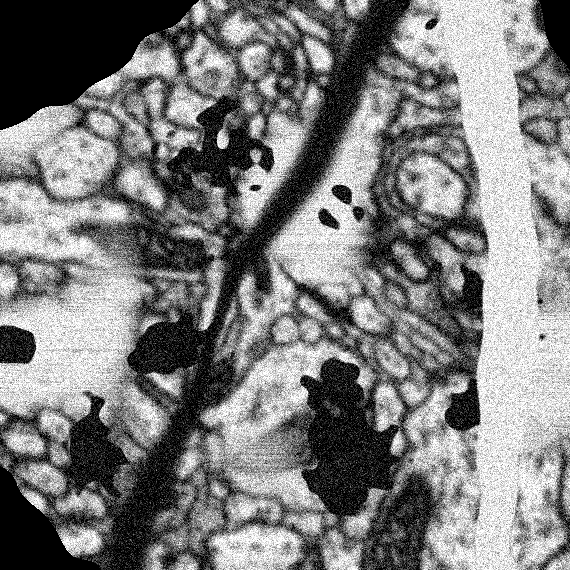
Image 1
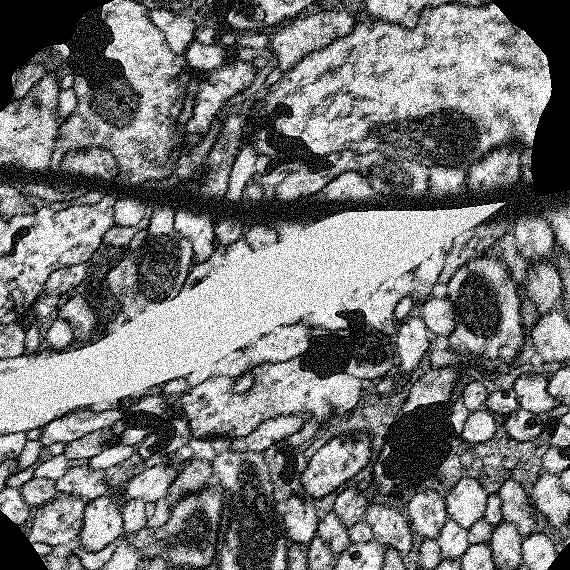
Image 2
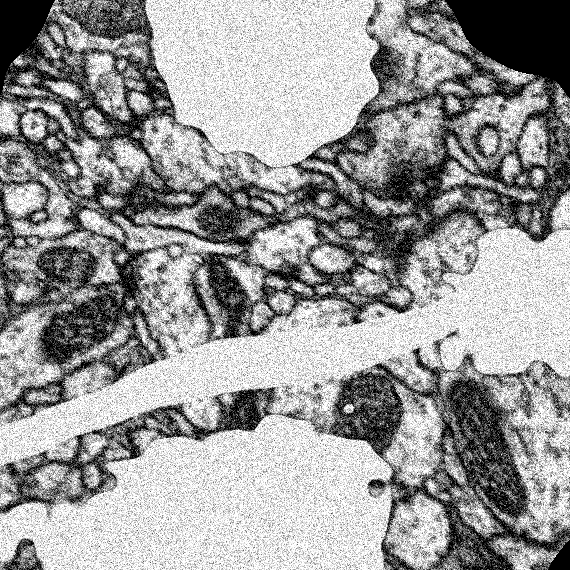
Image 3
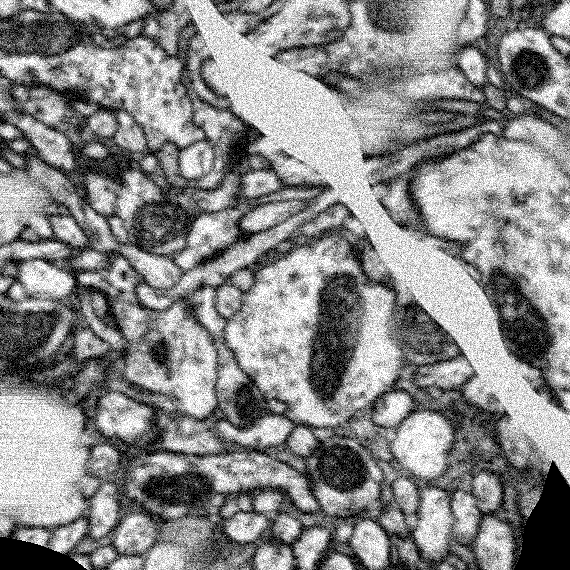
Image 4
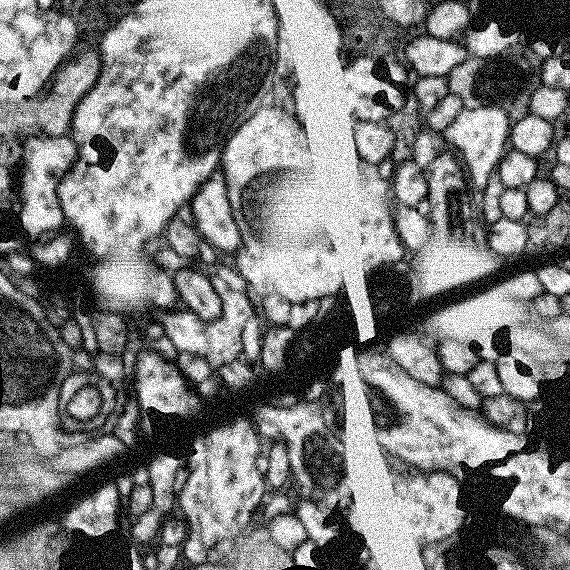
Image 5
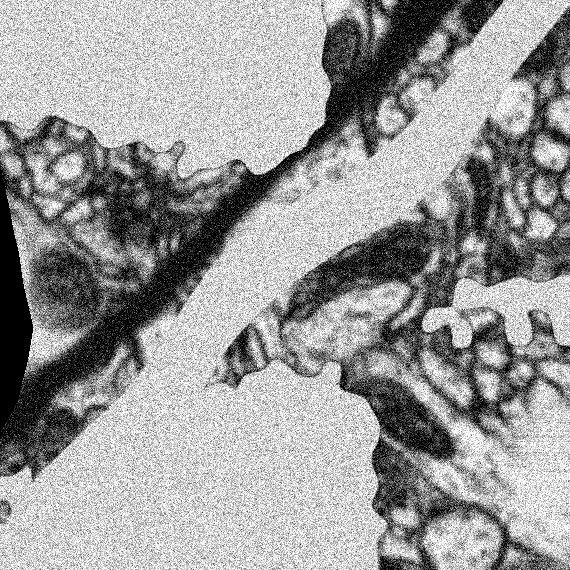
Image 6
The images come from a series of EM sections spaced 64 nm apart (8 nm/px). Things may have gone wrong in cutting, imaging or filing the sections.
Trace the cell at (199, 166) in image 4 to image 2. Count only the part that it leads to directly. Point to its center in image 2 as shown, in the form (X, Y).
(130, 209)

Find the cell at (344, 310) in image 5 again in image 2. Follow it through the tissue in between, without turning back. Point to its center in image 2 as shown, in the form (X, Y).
(366, 353)

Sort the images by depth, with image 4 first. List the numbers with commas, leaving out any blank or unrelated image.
4, 2, 1, 3, 6, 5

